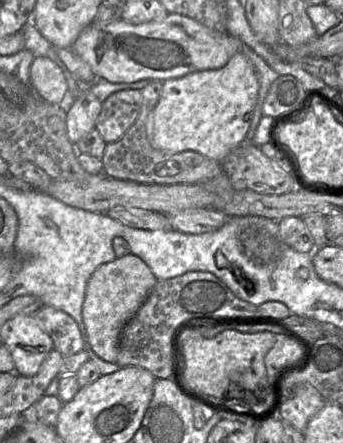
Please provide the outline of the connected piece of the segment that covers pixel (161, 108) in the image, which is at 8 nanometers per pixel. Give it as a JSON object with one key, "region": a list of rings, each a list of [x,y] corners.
{"region":[[[238,52],[221,69],[189,73],[162,83],[158,103],[147,120],[151,146],[165,153],[194,151],[222,162],[244,143],[254,115],[259,81],[253,65]]]}

